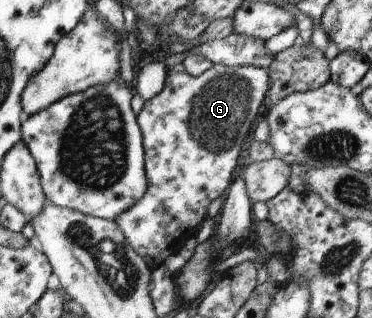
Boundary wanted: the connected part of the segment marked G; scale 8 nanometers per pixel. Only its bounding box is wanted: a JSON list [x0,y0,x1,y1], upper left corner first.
[114,64,269,270]

